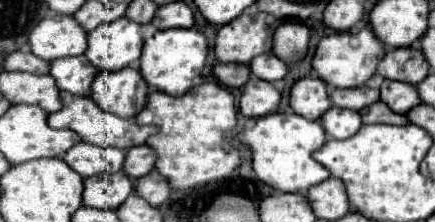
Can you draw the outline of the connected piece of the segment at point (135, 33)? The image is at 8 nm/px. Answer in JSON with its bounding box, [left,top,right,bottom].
[86,16,142,70]

